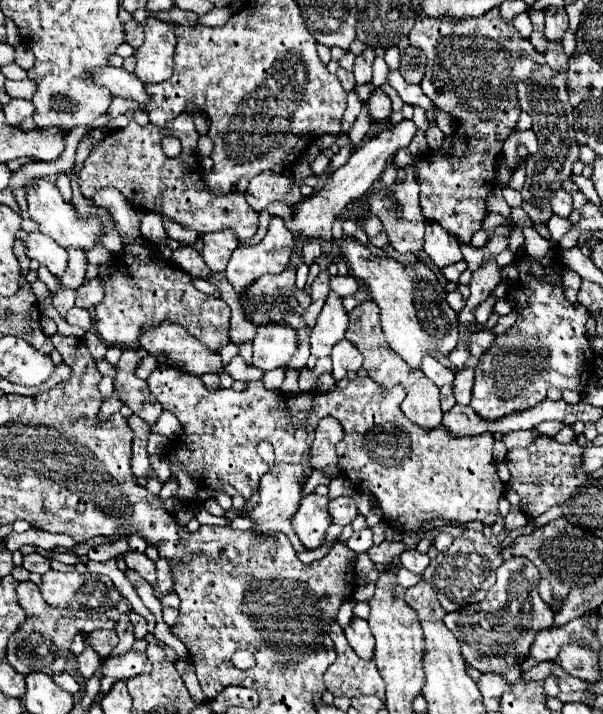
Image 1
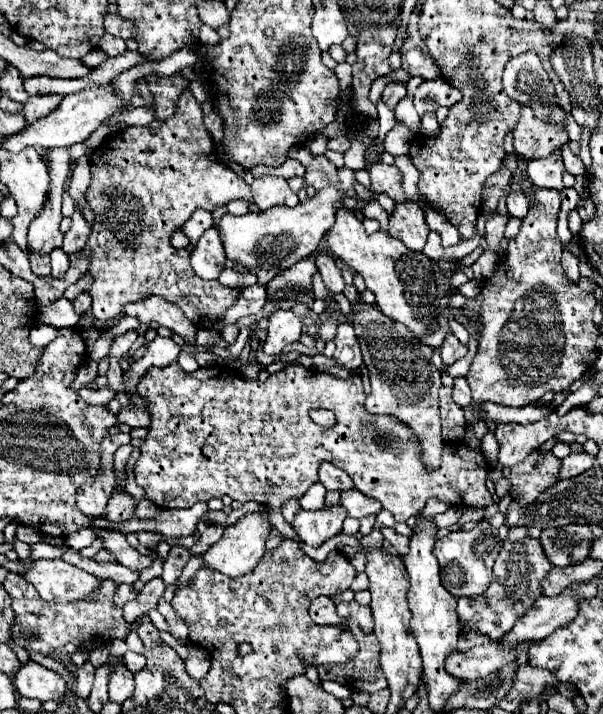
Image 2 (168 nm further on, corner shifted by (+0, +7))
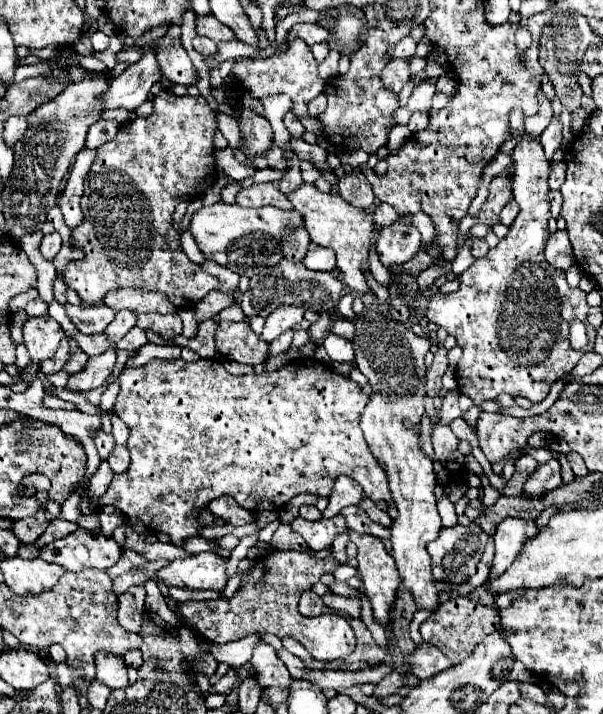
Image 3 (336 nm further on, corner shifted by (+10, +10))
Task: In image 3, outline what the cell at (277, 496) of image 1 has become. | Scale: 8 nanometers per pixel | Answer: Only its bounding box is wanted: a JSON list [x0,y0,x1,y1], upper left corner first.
[153,551,227,591]

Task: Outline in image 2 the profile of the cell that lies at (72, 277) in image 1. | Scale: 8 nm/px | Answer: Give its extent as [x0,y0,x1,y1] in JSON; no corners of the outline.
[63,212,91,256]

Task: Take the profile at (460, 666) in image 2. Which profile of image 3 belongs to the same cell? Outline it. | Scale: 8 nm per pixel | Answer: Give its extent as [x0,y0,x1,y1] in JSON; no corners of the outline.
[403,643,451,679]

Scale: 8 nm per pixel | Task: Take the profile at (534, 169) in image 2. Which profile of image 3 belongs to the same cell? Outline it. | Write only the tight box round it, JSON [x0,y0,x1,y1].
[541,117,563,161]

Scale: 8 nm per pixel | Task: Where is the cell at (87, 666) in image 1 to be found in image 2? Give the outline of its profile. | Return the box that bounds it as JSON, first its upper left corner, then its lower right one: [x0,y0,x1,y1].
[75,660,95,698]

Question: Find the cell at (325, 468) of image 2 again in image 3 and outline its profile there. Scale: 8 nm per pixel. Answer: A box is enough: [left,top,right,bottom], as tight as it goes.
[323,477,363,517]

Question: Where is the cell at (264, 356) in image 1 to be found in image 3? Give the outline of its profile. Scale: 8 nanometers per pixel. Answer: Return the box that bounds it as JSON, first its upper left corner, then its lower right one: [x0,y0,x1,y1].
[261,305,303,343]

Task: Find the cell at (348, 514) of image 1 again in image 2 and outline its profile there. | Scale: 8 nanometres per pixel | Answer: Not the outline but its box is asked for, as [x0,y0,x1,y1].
[341,488,381,518]

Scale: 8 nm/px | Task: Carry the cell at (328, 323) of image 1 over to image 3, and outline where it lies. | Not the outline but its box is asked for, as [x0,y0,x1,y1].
[303,243,335,271]

